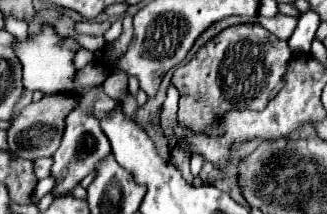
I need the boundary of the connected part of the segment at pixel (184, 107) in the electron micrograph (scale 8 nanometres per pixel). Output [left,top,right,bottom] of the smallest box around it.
[171,24,291,134]

